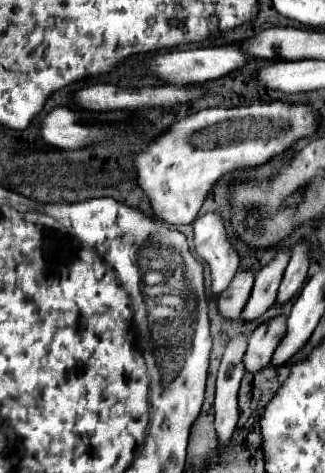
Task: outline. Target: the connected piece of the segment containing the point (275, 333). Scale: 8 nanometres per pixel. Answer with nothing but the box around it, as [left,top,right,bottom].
[245,314,287,372]

